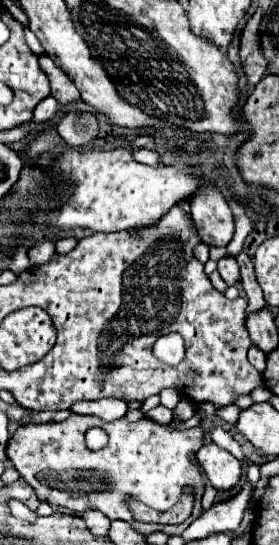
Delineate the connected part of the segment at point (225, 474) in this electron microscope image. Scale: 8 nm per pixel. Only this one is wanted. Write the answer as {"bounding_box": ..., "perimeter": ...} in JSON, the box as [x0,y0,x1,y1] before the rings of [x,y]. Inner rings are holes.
{"bounding_box":[197,442,241,490],"perimeter":[[[205,442],[197,452],[197,460],[217,490],[229,490],[239,482],[241,460],[237,460],[231,452],[219,448],[215,442]]]}

